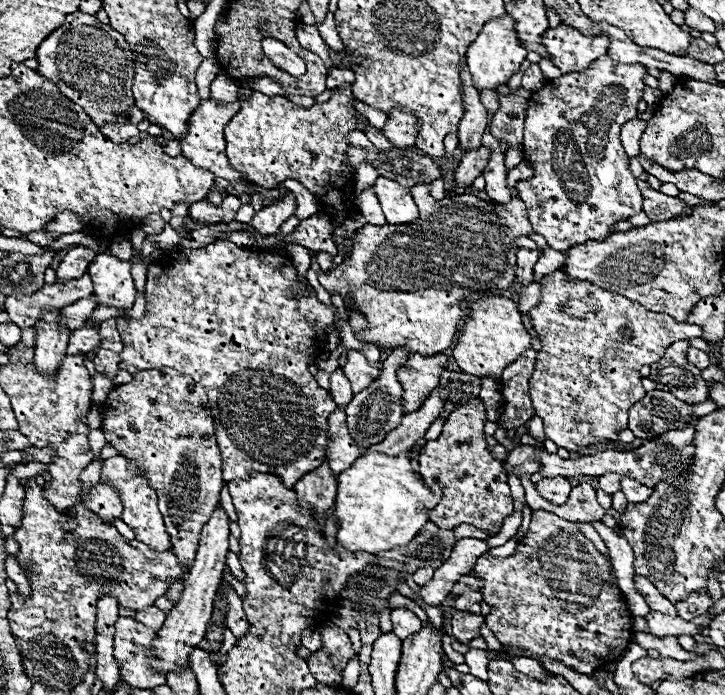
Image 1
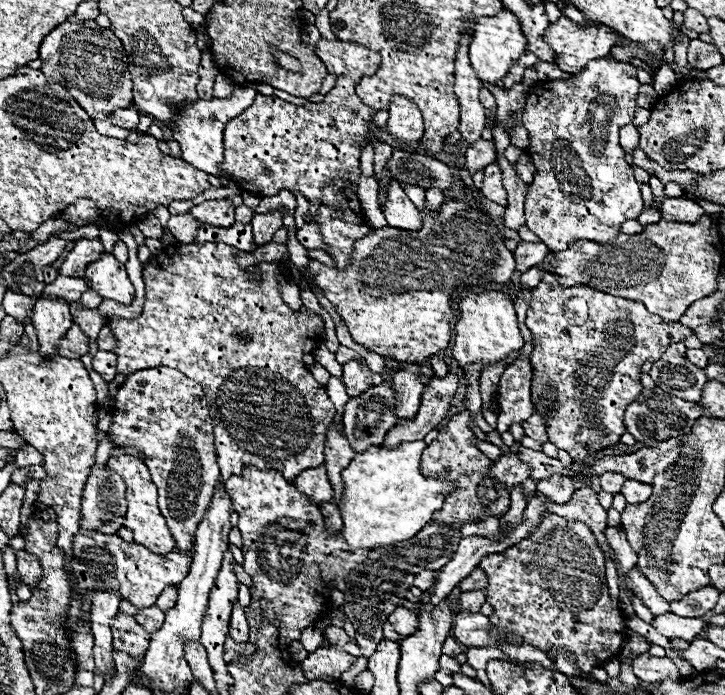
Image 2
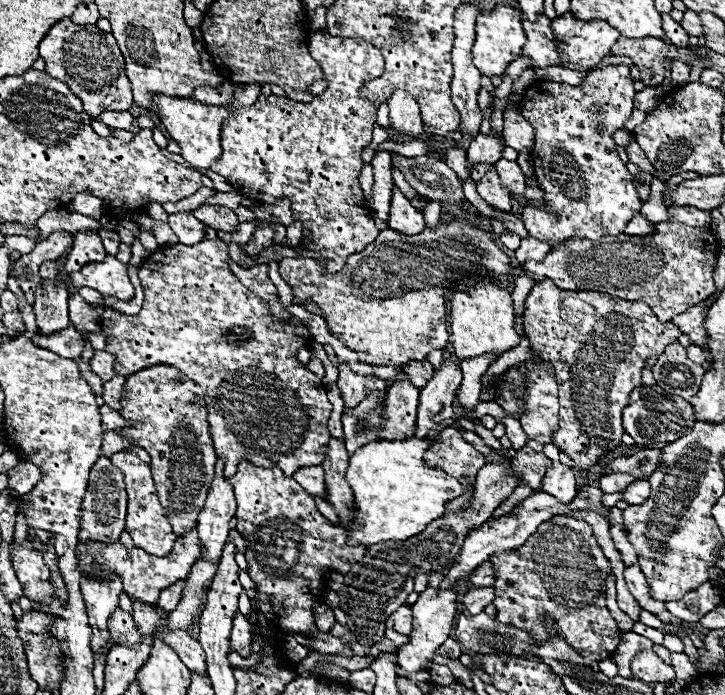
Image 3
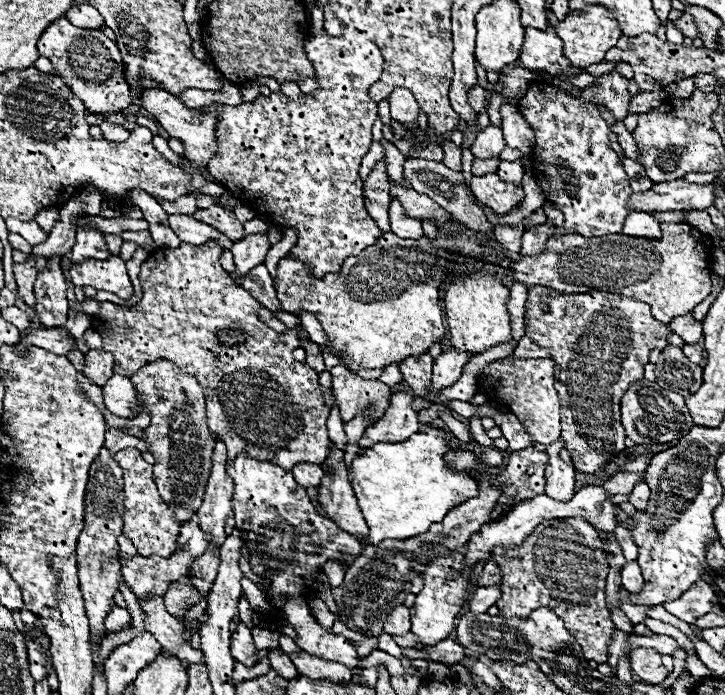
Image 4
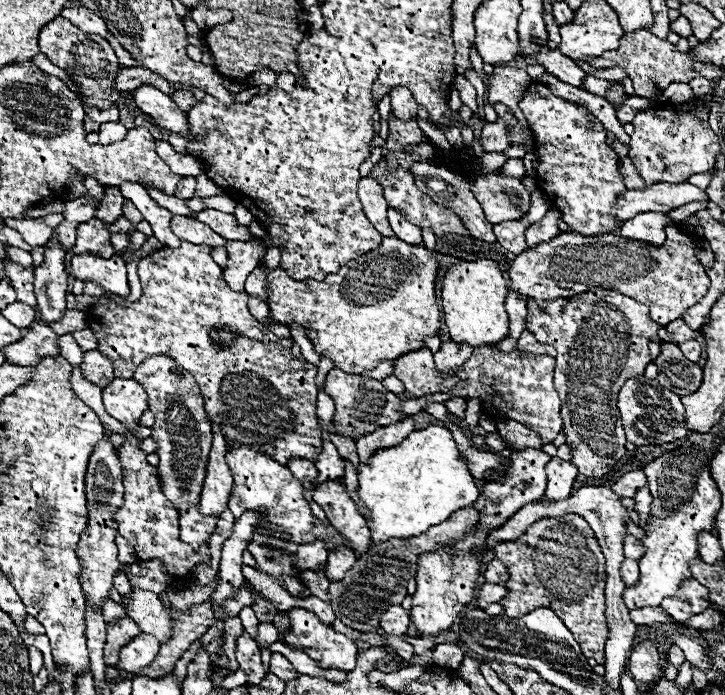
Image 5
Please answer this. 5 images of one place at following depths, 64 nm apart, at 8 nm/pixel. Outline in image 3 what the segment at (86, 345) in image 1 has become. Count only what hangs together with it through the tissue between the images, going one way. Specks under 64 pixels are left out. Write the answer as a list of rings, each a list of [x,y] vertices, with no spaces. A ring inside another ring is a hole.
[[[74,326],[64,328],[62,332],[54,332],[50,336],[38,334],[32,342],[40,348],[56,352],[62,358],[76,358],[82,354],[82,340],[80,340],[80,334],[74,330]]]

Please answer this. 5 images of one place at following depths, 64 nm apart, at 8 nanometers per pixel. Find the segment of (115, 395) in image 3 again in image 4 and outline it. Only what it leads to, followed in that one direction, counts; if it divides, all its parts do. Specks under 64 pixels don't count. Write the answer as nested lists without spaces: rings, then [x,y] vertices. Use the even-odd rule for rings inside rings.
[[[114,374],[102,387],[103,402],[106,408],[120,418],[136,418],[140,412],[138,390],[130,378]]]

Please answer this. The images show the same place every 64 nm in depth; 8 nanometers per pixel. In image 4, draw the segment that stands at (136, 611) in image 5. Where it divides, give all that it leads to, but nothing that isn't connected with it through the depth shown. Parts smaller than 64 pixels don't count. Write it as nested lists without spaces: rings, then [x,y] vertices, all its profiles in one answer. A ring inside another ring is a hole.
[[[148,596],[148,600],[140,598],[138,604],[146,614],[146,632],[150,632],[164,650],[174,652],[180,660],[186,660],[188,664],[202,662],[204,654],[200,650],[194,650],[190,642],[182,638],[184,624],[166,612],[162,596]]]

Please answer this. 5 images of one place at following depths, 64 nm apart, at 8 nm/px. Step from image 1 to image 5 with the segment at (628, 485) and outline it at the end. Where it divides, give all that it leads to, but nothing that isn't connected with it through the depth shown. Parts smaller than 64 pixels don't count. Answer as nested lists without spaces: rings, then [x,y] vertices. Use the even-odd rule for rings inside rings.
[[[646,486],[640,488],[640,490],[636,492],[634,500],[636,500],[636,512],[638,512],[638,516],[640,516],[640,526],[644,528],[646,522],[648,522],[648,518],[650,518],[650,504],[652,504],[650,490],[648,490]]]

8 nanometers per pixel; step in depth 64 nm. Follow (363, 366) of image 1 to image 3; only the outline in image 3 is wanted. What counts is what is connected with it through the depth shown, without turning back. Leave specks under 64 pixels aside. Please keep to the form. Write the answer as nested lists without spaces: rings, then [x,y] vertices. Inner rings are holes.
[[[338,364],[336,384],[344,398],[344,410],[356,408],[374,390],[378,390],[382,394],[386,394],[386,390],[388,390],[386,380],[380,380],[376,376],[358,376],[348,368],[348,364]]]

